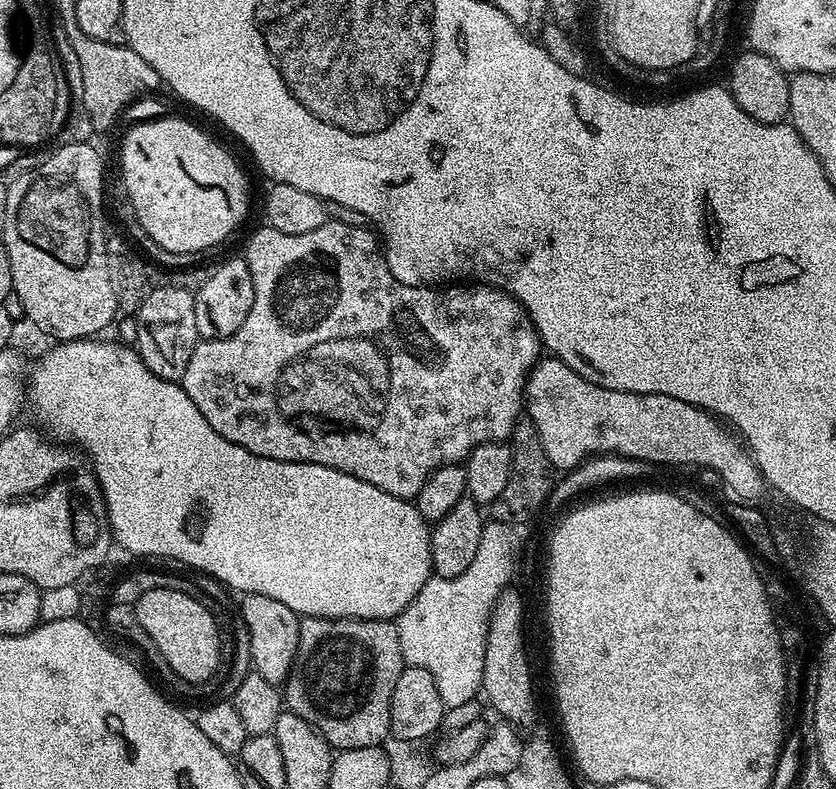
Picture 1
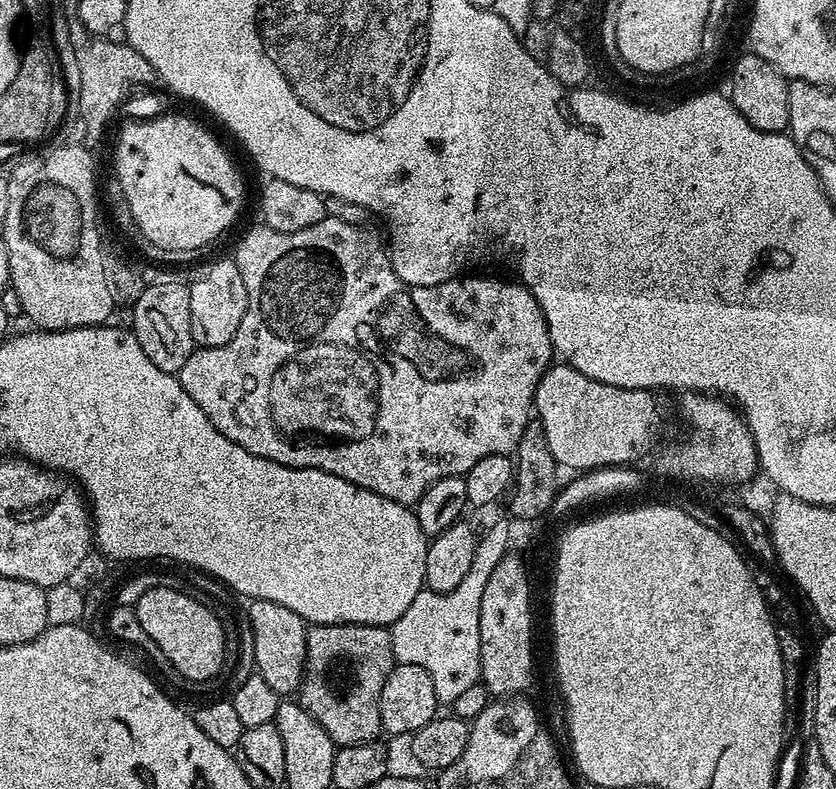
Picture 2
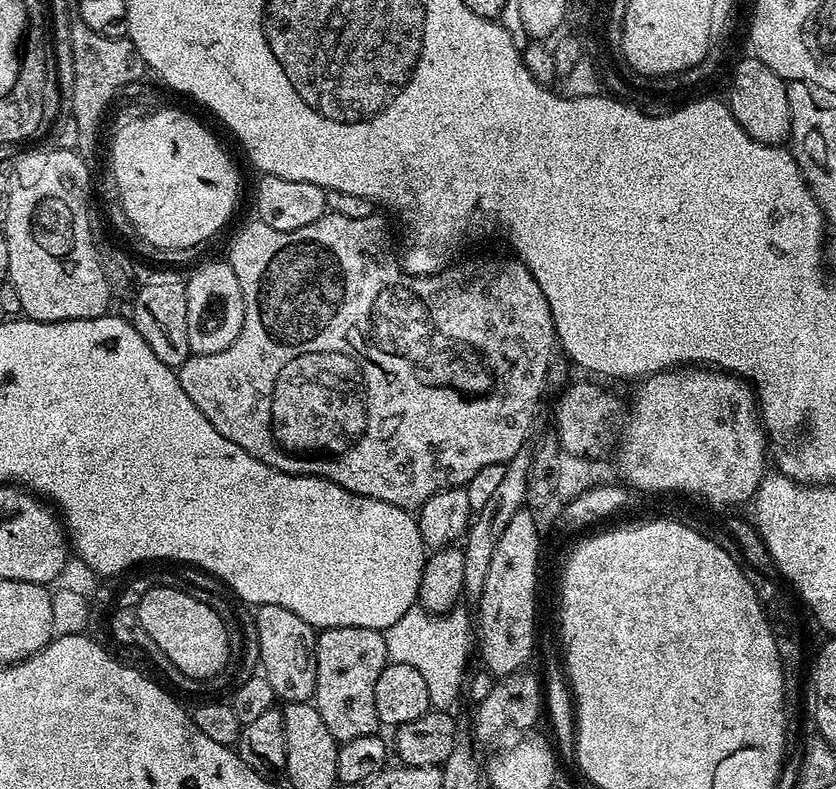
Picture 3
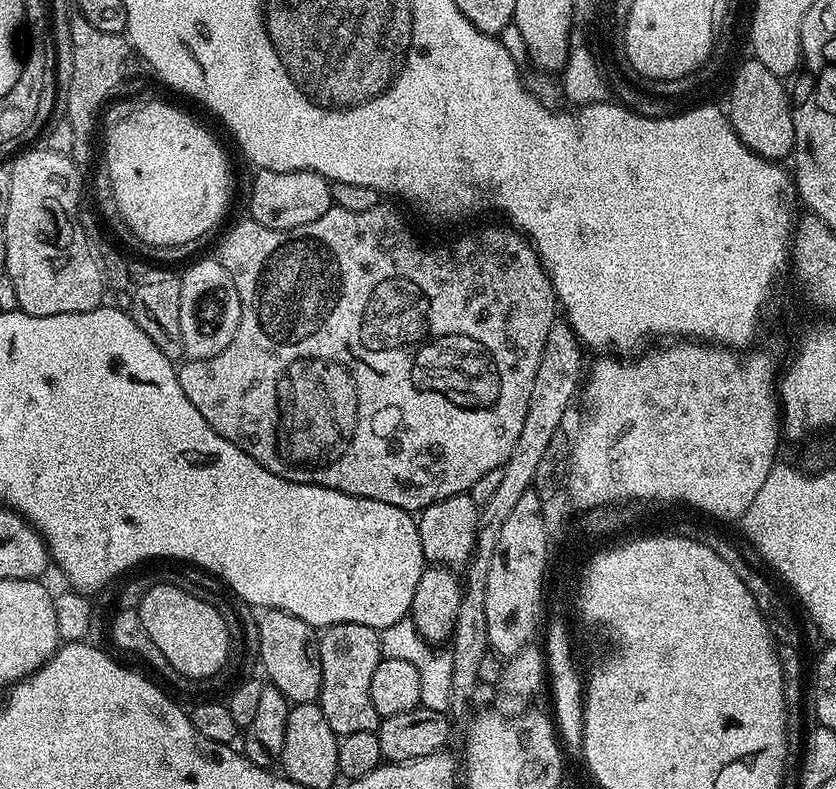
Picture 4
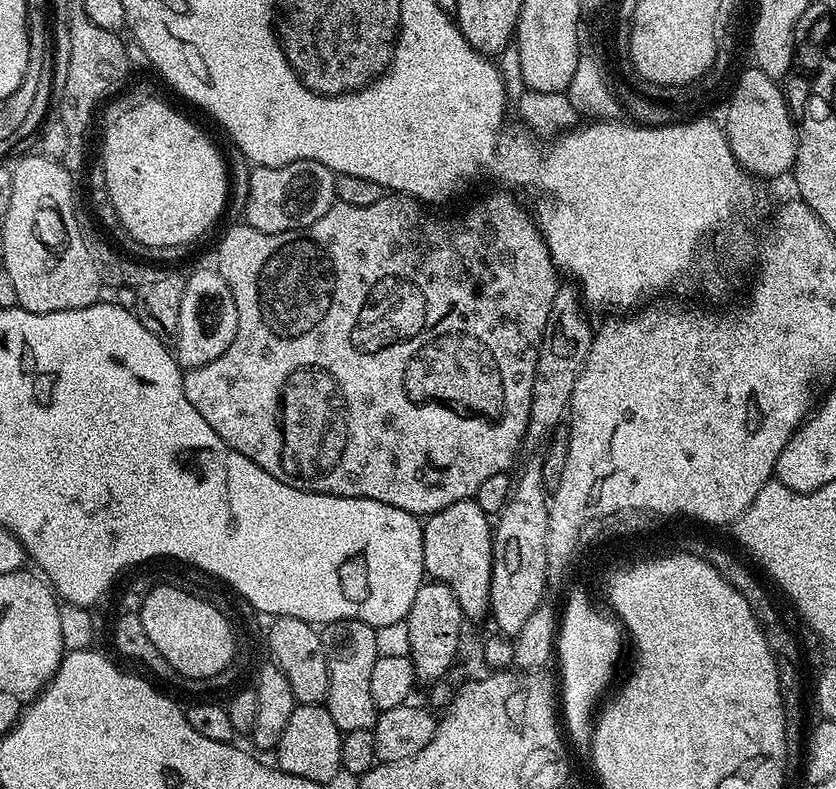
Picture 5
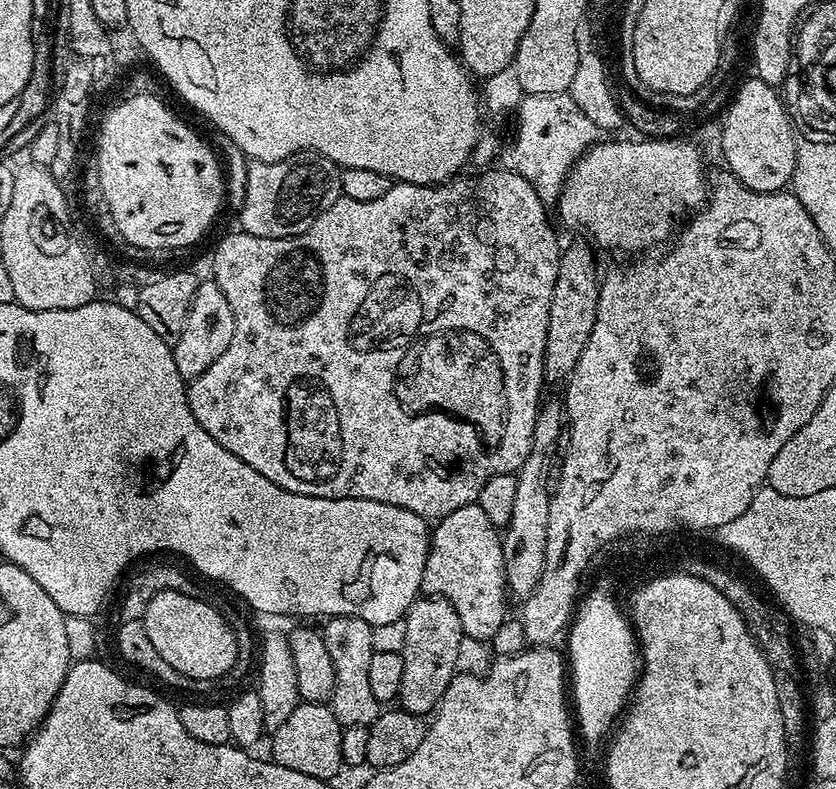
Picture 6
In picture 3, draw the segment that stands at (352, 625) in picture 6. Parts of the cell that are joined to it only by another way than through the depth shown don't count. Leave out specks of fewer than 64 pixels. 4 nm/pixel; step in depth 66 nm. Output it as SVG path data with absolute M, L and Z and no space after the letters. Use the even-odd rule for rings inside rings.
M326 628L317 635L314 703L337 742L377 735L381 722L374 710L374 685L388 663L381 629Z

